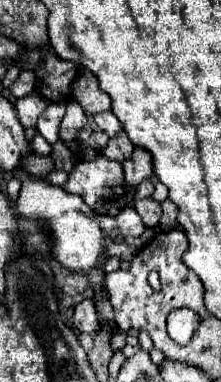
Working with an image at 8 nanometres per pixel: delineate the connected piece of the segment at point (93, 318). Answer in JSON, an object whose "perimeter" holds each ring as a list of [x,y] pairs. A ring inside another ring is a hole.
{"perimeter":[[[91,298],[79,302],[75,306],[75,314],[73,314],[73,326],[79,332],[97,332],[99,330],[99,320],[95,314],[95,304],[91,302]]]}

